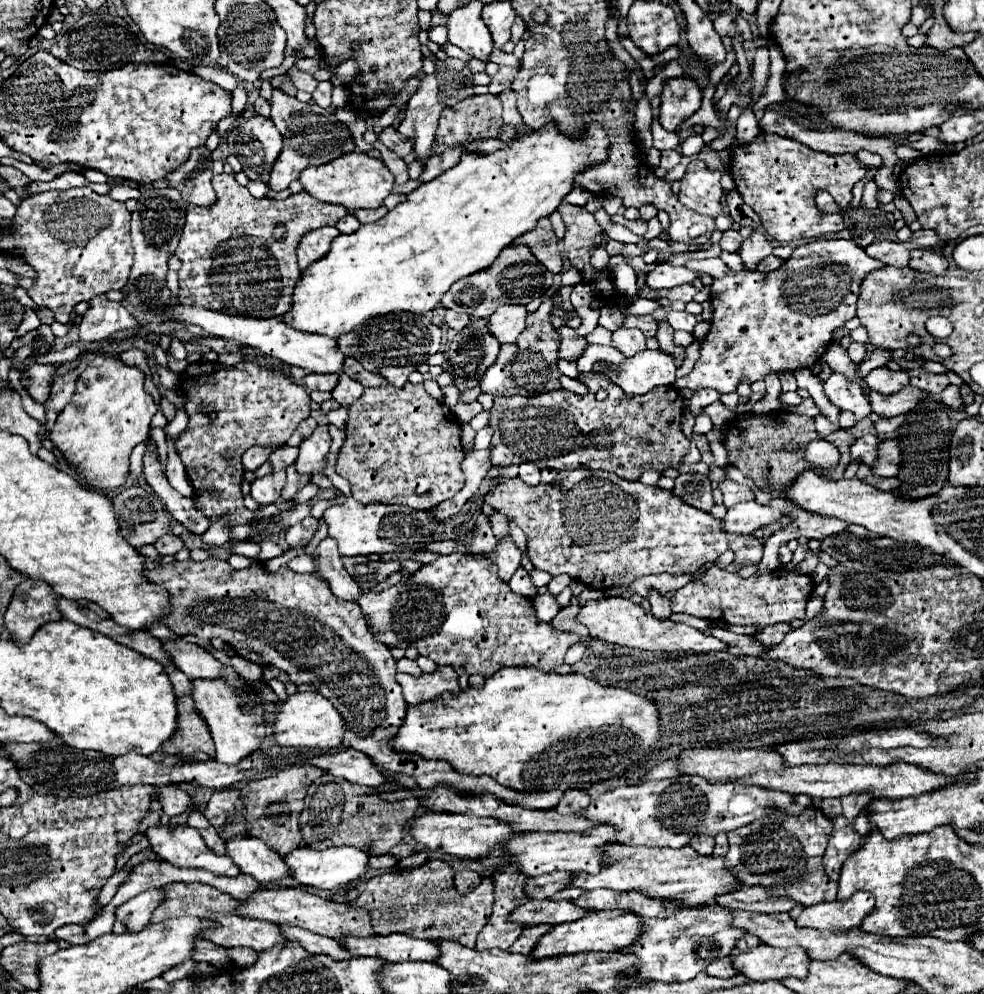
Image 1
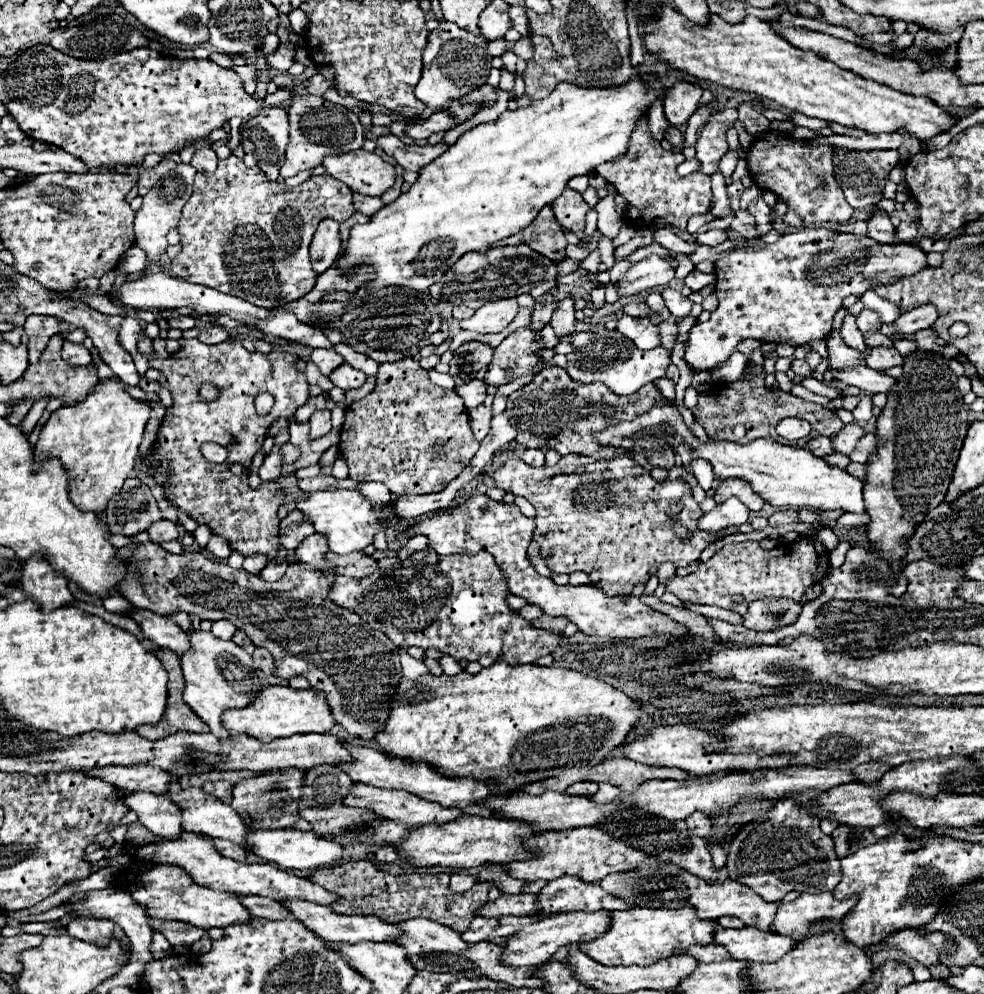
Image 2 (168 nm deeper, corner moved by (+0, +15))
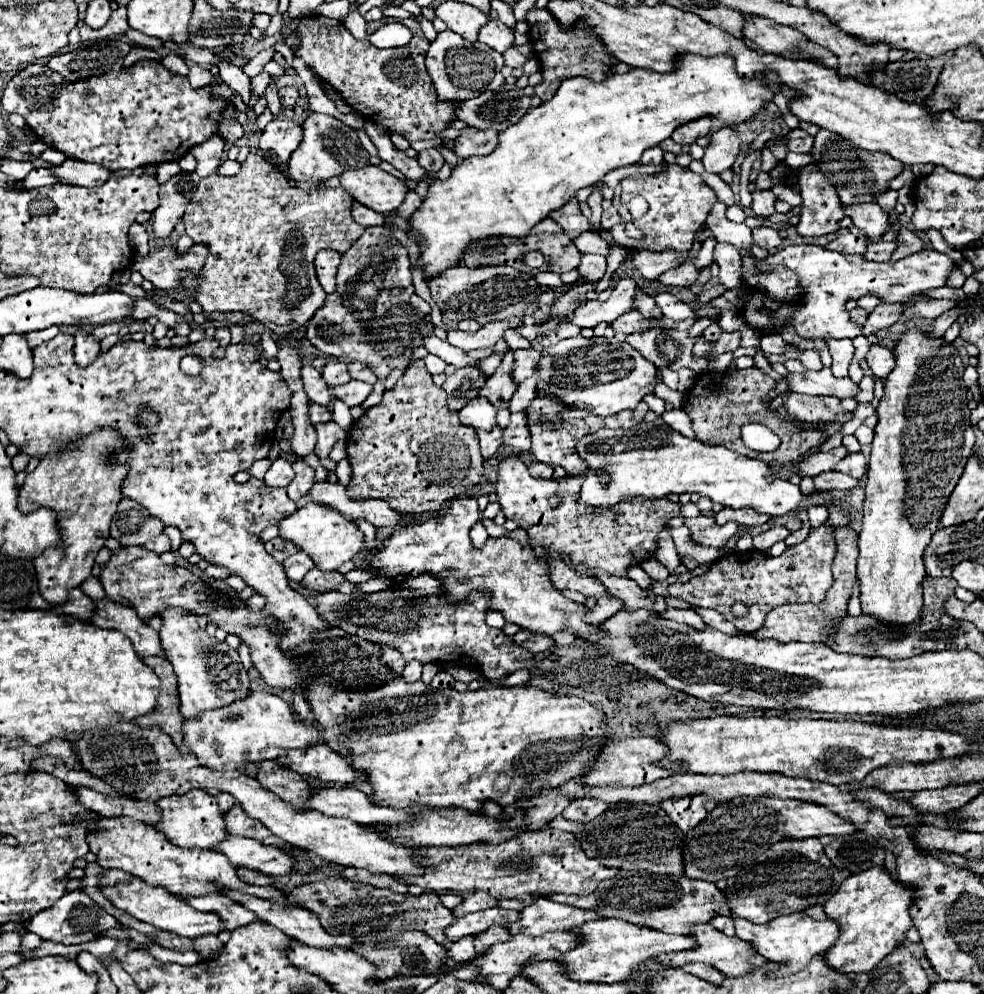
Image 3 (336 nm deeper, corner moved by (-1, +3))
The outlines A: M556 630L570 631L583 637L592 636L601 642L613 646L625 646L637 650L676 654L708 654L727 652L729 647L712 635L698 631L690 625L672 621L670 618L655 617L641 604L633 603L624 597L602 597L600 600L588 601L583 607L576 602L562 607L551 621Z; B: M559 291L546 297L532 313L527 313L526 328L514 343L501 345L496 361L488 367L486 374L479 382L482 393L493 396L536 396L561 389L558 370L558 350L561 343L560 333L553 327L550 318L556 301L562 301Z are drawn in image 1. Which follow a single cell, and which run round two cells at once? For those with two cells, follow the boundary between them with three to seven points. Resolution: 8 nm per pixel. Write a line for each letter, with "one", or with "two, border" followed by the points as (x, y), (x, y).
A: two, border (580, 607), (576, 617), (587, 628), (589, 635)
B: one

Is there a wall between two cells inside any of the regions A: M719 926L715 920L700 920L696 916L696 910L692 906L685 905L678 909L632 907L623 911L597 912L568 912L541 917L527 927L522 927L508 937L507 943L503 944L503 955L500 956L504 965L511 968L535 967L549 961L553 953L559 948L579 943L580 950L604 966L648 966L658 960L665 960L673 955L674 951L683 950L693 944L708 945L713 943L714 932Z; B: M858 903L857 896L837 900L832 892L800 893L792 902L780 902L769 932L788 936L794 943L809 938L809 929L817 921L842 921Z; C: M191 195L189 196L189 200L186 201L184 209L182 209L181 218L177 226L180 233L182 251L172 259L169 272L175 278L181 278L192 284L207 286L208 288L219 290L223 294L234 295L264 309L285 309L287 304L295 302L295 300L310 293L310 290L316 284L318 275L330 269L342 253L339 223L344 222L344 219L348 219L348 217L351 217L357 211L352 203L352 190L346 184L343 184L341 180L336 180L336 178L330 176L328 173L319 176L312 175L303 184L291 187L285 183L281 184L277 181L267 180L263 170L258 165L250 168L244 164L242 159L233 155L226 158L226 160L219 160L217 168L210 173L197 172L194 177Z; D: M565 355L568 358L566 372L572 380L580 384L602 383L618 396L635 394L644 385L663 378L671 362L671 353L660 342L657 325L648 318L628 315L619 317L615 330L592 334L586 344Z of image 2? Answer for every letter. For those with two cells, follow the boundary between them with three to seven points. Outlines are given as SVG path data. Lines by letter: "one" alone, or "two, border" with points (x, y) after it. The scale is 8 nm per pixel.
A: two, border (609, 912), (609, 923), (603, 934), (594, 939), (579, 943)
B: one
C: two, border (339, 222), (330, 217), (324, 218), (311, 237), (308, 253), (311, 267), (318, 274)
D: two, border (615, 330), (630, 339), (640, 349), (652, 349), (661, 345)

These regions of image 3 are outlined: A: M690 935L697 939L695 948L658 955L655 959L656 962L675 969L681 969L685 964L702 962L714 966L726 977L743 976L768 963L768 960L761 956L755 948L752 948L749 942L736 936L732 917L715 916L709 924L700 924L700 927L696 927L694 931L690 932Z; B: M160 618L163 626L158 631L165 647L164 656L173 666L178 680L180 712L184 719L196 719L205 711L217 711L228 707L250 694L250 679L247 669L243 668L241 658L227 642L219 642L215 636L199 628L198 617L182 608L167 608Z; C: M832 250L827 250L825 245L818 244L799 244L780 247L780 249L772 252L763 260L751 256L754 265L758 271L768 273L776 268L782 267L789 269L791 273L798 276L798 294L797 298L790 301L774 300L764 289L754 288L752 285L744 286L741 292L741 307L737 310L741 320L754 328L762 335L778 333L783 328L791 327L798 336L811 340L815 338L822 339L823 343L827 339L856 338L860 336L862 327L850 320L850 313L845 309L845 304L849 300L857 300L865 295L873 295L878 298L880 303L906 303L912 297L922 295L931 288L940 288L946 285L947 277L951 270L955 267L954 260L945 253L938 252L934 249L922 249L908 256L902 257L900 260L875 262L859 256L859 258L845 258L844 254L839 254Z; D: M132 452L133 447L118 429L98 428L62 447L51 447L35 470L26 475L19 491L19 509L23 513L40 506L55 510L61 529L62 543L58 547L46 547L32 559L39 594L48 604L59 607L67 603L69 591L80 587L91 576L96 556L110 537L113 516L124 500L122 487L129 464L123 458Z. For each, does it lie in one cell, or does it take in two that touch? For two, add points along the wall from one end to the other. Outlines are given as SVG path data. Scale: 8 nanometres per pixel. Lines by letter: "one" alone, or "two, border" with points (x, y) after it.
A: two, border (709, 923), (729, 936), (735, 935)
B: one
C: one
D: one

